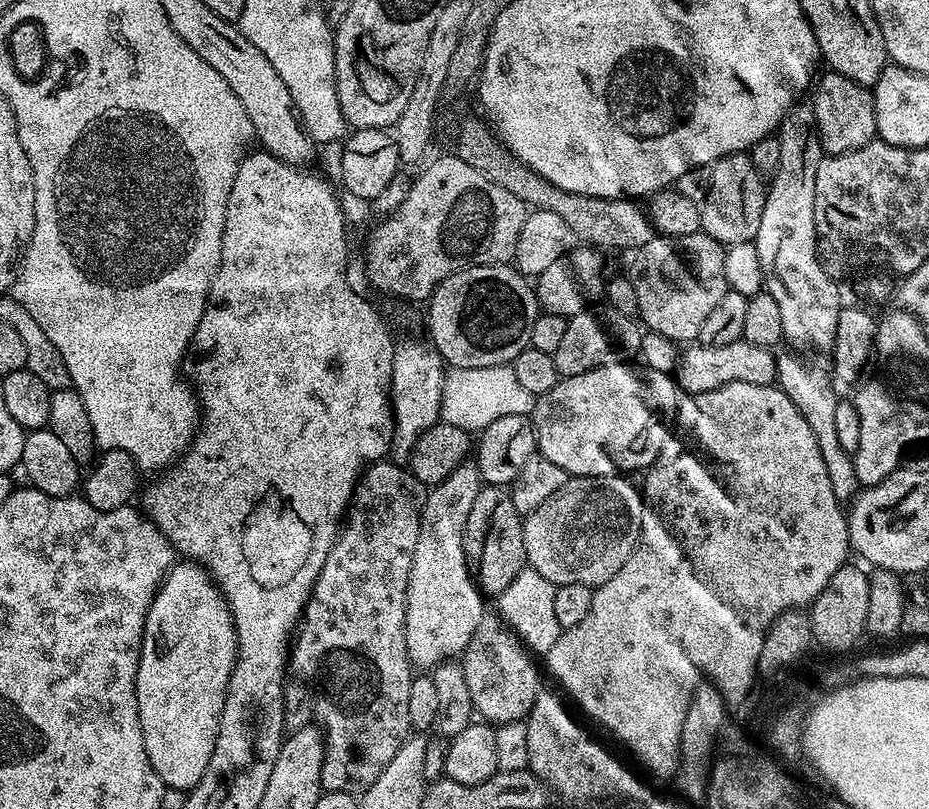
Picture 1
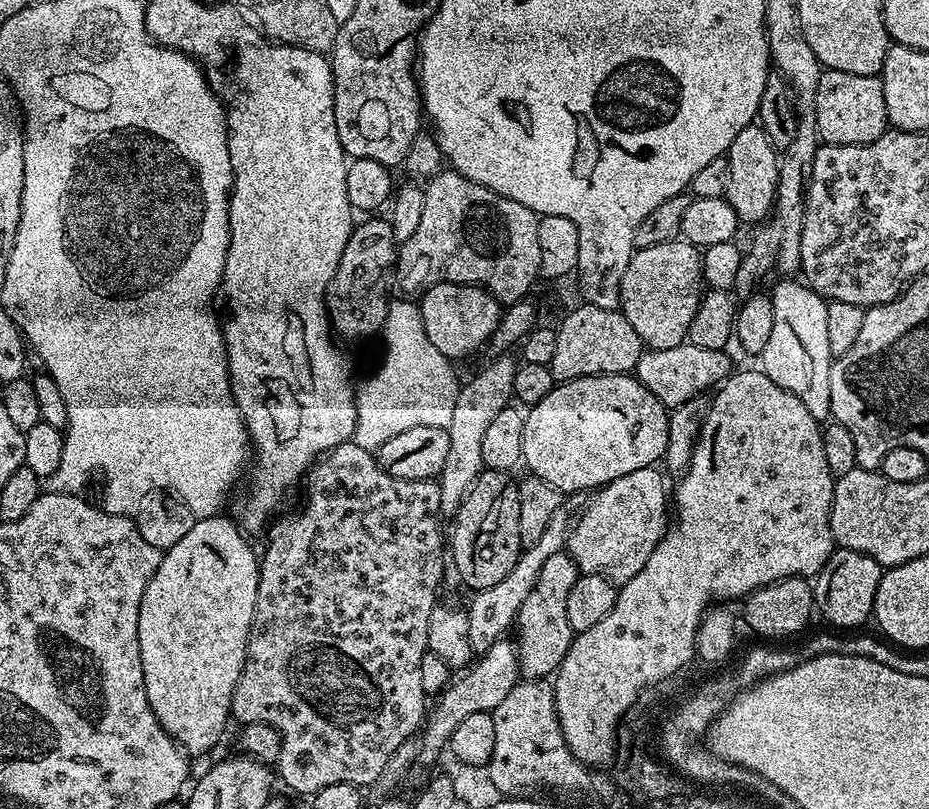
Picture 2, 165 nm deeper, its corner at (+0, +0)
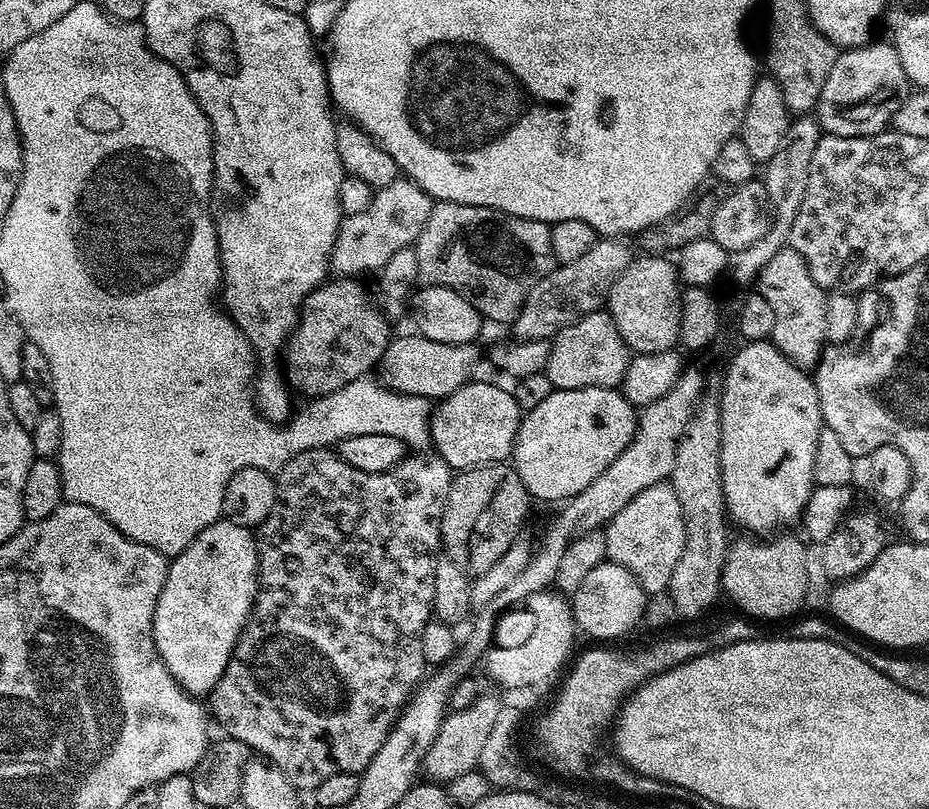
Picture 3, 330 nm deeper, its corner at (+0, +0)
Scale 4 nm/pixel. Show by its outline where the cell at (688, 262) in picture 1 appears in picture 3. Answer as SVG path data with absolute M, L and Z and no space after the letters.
M637 255L622 270L608 295L606 310L618 326L618 334L633 353L654 354L667 352L677 347L680 338L681 281L678 268L664 256Z

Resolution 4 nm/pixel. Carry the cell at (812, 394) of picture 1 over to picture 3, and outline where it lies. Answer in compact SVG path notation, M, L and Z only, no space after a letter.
M790 246L778 250L774 258L762 267L758 277L758 290L770 302L774 310L774 330L770 340L777 350L794 366L805 370L815 369L820 363L820 354L826 347L826 302L828 297L824 289L810 278L810 270Z

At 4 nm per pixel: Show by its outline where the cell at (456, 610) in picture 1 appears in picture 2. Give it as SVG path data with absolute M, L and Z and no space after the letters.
M504 354L499 358L489 359L489 364L481 372L474 373L468 381L465 379L461 383L458 402L454 402L454 415L450 417L447 427L448 437L450 438L450 450L446 454L446 462L442 466L438 477L440 510L445 517L451 518L456 515L461 502L464 501L464 495L468 493L473 482L479 478L480 473L485 471L484 459L482 458L482 437L486 434L490 422L494 422L494 417L497 414L502 414L502 410L509 407L510 401L513 399L514 374L516 373L518 364L517 361L512 361L510 357L511 355Z

